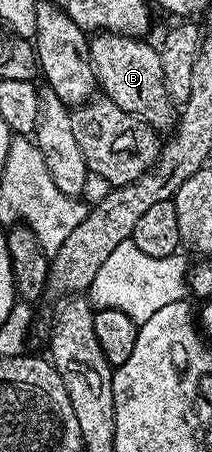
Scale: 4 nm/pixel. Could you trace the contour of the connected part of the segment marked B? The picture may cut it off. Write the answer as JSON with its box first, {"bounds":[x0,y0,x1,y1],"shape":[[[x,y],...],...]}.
{"bounds":[89,32,177,131],"shape":[[[96,32],[89,41],[91,70],[95,72],[98,88],[106,100],[117,103],[121,111],[129,111],[156,131],[171,131],[177,120],[177,109],[167,96],[158,48],[149,42],[137,37],[123,37],[120,33]]]}

